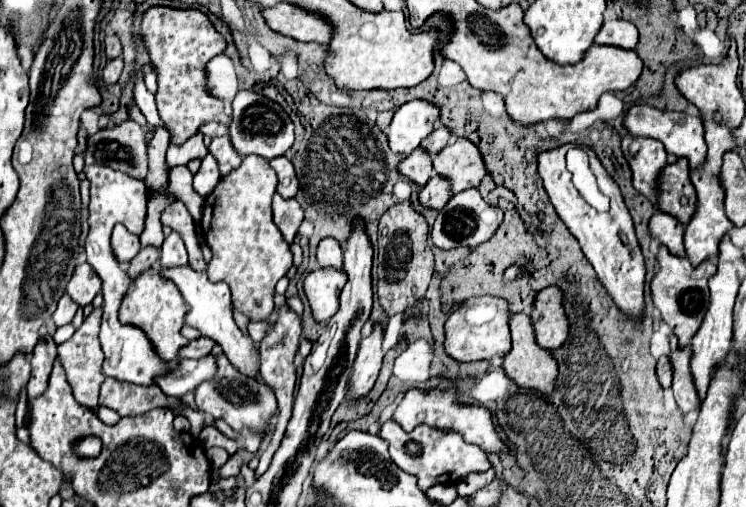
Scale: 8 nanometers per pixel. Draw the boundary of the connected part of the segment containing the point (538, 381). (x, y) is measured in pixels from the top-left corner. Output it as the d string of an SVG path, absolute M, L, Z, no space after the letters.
M512 314L512 324L510 324L510 334L512 334L512 350L504 356L504 370L506 374L526 390L536 390L540 394L550 394L556 386L558 380L558 360L552 356L552 350L546 350L538 346L532 320L526 314Z

